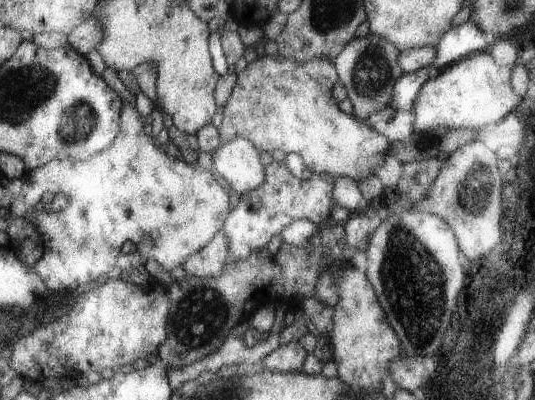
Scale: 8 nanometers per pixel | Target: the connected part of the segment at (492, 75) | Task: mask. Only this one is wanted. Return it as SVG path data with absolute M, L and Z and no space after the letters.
M475 52L433 72L423 82L413 100L413 129L415 132L432 128L477 129L487 123L495 123L515 107L515 95L509 85L511 67L497 67L487 53Z

